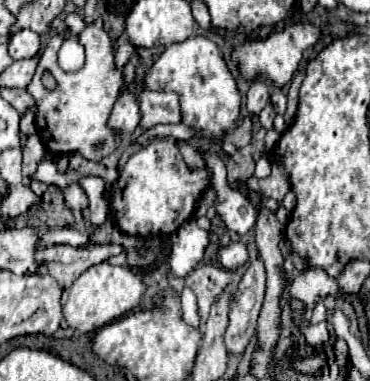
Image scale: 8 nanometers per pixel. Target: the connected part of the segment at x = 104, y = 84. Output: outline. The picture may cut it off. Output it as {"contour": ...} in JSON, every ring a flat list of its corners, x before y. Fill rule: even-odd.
{"contour":[[89,24,79,34,79,42,85,48,83,68,77,72,63,72,57,64,57,52,63,44,63,38,59,34,53,36,41,54,37,72,31,80,31,84,27,86,27,90,35,98,35,108,37,108,35,122,37,122,37,130,41,134,45,146,55,154,79,152,87,160,99,162,103,156,113,152,113,148,119,140,107,128,107,116,111,114,111,108,113,108,115,100,119,98,119,90,123,86,123,76,121,76,121,70,117,70,113,64,113,46,111,46,111,40,105,30,97,28,95,24],[45,70,49,70,55,76,55,80,57,80,55,90,47,90,41,84,41,74]]}

